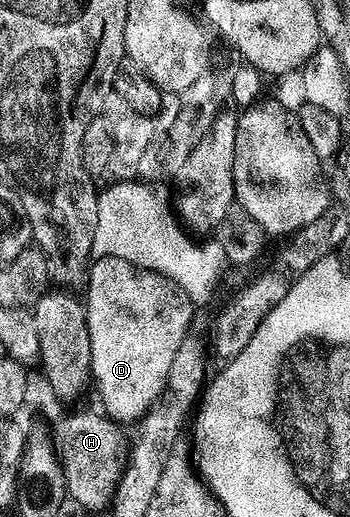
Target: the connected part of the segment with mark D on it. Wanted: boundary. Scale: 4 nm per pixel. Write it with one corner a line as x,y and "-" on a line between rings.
104,257
91,262
90,282
84,288
85,295
84,306
92,345
90,373
93,386
98,386
98,395
106,406
105,414
122,425
127,425
133,419
141,420
167,390
172,359
191,330
190,318
195,308
171,279
165,279
148,269
140,269
120,257

